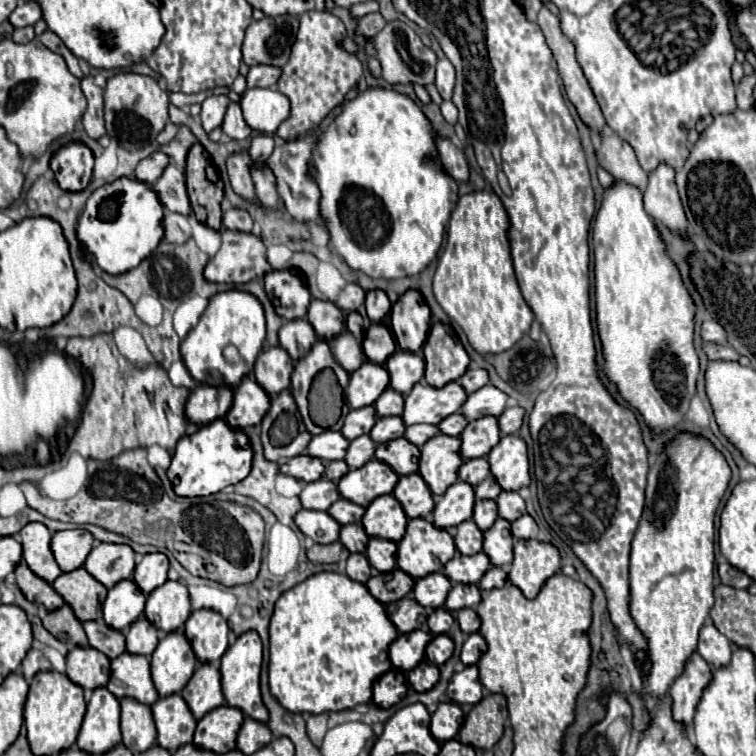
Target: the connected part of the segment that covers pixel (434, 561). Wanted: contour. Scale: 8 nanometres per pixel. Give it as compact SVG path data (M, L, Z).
M410 519L406 535L398 541L396 563L410 577L420 579L442 567L454 557L454 537L428 519Z

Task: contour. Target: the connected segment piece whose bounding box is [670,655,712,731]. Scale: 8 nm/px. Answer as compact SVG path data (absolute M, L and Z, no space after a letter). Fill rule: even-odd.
M692 655L686 663L682 677L678 677L670 687L672 719L682 723L686 731L692 727L698 699L702 697L706 683L710 683L710 675L712 675L710 665L700 655Z

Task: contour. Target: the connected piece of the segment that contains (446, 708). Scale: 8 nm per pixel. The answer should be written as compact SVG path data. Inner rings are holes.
M446 701L446 703L440 703L436 713L432 715L430 731L436 741L444 743L458 735L458 729L462 727L462 723L464 723L464 711L460 709L460 705Z

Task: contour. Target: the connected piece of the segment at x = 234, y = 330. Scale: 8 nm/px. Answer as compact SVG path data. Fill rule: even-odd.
M230 289L210 297L210 303L202 313L198 325L180 343L180 351L190 375L198 383L206 383L214 387L224 387L224 385L234 387L240 383L242 377L252 375L252 367L262 349L264 339L266 339L266 321L264 321L262 303L246 291ZM228 343L234 343L240 351L238 365L228 365L222 357L222 349Z

